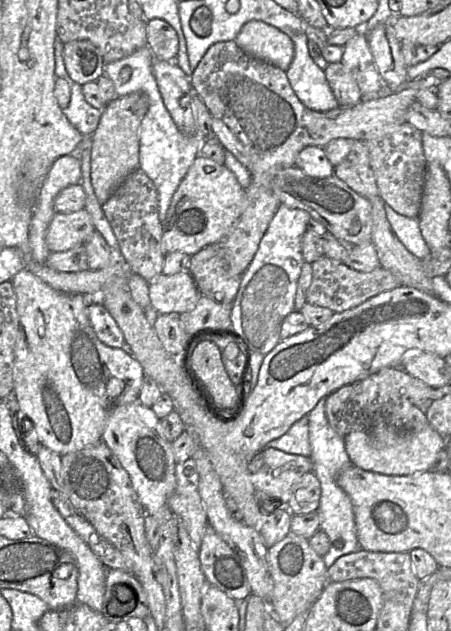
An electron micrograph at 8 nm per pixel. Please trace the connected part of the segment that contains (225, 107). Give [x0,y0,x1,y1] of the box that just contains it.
[191,41,432,275]

